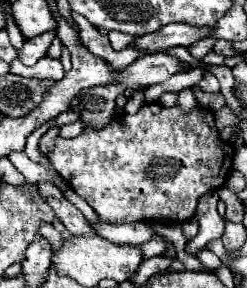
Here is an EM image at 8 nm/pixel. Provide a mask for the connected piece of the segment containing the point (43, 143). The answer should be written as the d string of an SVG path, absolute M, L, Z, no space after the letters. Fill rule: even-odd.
M52 126L52 128L42 136L42 140L40 140L40 150L42 150L44 154L48 154L48 152L52 150L54 138L58 136L58 132L60 132L60 128L58 128L58 126Z

